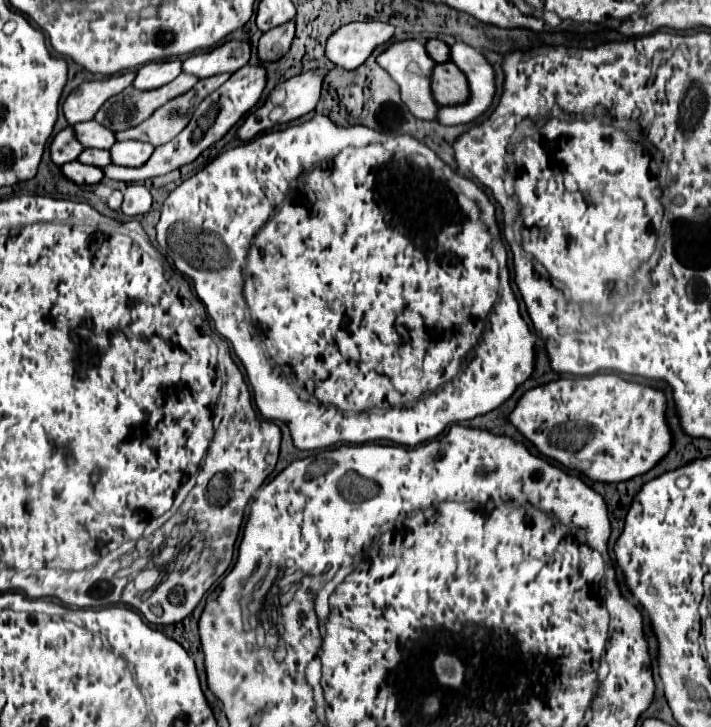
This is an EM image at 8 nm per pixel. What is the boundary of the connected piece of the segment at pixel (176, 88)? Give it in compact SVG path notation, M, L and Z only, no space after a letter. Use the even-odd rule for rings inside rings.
M180 74L176 80L170 84L158 88L158 90L136 90L134 86L128 86L120 94L112 96L110 100L104 102L104 106L96 112L94 120L100 122L102 126L108 126L108 130L118 132L118 130L128 130L140 122L144 122L156 108L166 104L168 100L188 92L198 78L190 74Z

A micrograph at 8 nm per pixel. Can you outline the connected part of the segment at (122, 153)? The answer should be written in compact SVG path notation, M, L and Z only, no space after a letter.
M128 140L128 142L116 142L110 148L112 164L118 166L142 166L154 152L154 146L148 142Z

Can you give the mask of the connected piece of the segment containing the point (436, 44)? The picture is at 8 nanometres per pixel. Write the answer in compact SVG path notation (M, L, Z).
M428 40L426 42L426 52L434 62L446 62L448 56L450 56L450 48L442 40Z

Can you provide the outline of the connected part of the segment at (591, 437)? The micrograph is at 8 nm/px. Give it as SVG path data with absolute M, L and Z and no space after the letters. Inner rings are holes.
M594 374L586 378L560 378L542 386L536 386L518 398L514 410L508 414L508 422L530 440L538 452L568 470L578 470L590 480L620 482L648 472L672 446L672 436L666 426L666 398L662 392L628 382L618 374Z

